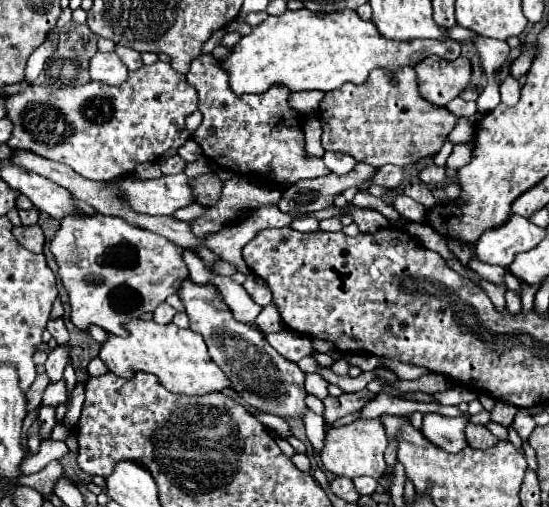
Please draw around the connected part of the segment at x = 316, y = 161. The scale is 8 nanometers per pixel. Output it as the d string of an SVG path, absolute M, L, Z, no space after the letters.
M211 53L193 59L187 81L197 89L203 113L203 123L193 139L201 145L203 155L219 167L275 187L329 175L323 159L305 151L303 113L289 105L291 91L285 85L273 85L257 95L235 95L229 87L229 73Z

